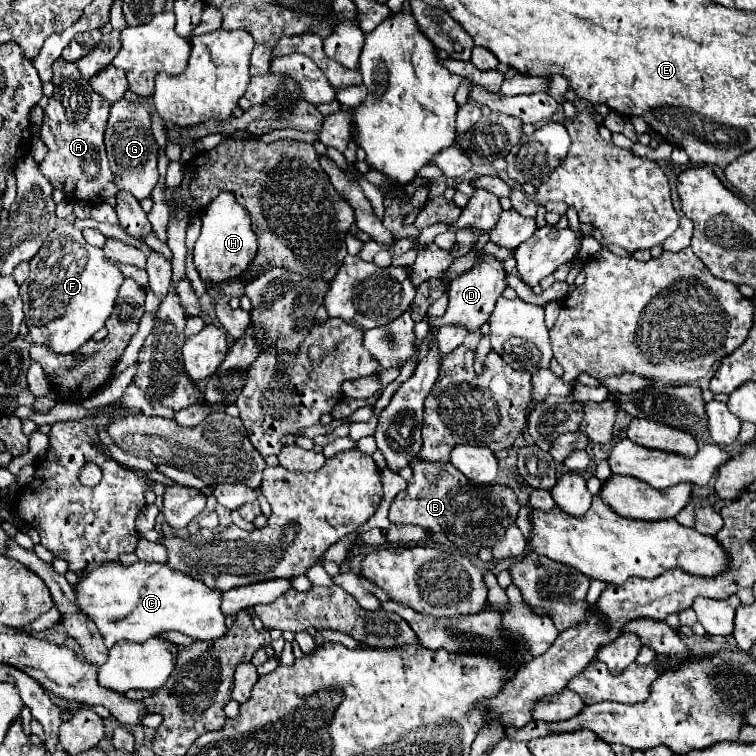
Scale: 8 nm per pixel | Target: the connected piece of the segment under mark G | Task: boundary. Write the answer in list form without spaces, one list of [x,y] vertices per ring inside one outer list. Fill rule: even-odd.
[[[120,99],[110,109],[110,119],[104,133],[104,143],[110,159],[110,169],[114,173],[114,183],[118,189],[128,189],[134,197],[144,199],[150,197],[150,191],[154,189],[158,181],[158,145],[150,131],[150,113],[140,101],[128,101]]]

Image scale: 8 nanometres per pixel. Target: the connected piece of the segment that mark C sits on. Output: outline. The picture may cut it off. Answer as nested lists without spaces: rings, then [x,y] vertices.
[[[138,561],[128,567],[122,563],[108,563],[84,575],[74,591],[78,611],[94,621],[106,647],[112,647],[118,641],[142,643],[170,629],[198,641],[212,641],[226,633],[224,615],[220,611],[220,591],[206,589],[202,581],[176,573],[164,563],[148,565]]]

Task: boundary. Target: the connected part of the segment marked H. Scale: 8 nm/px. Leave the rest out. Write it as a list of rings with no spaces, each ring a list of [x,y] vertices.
[[[224,191],[214,197],[202,213],[202,231],[194,245],[194,267],[198,269],[200,277],[214,283],[230,281],[248,269],[248,265],[256,257],[256,251],[258,237],[252,231],[248,211],[236,201],[236,195]]]

